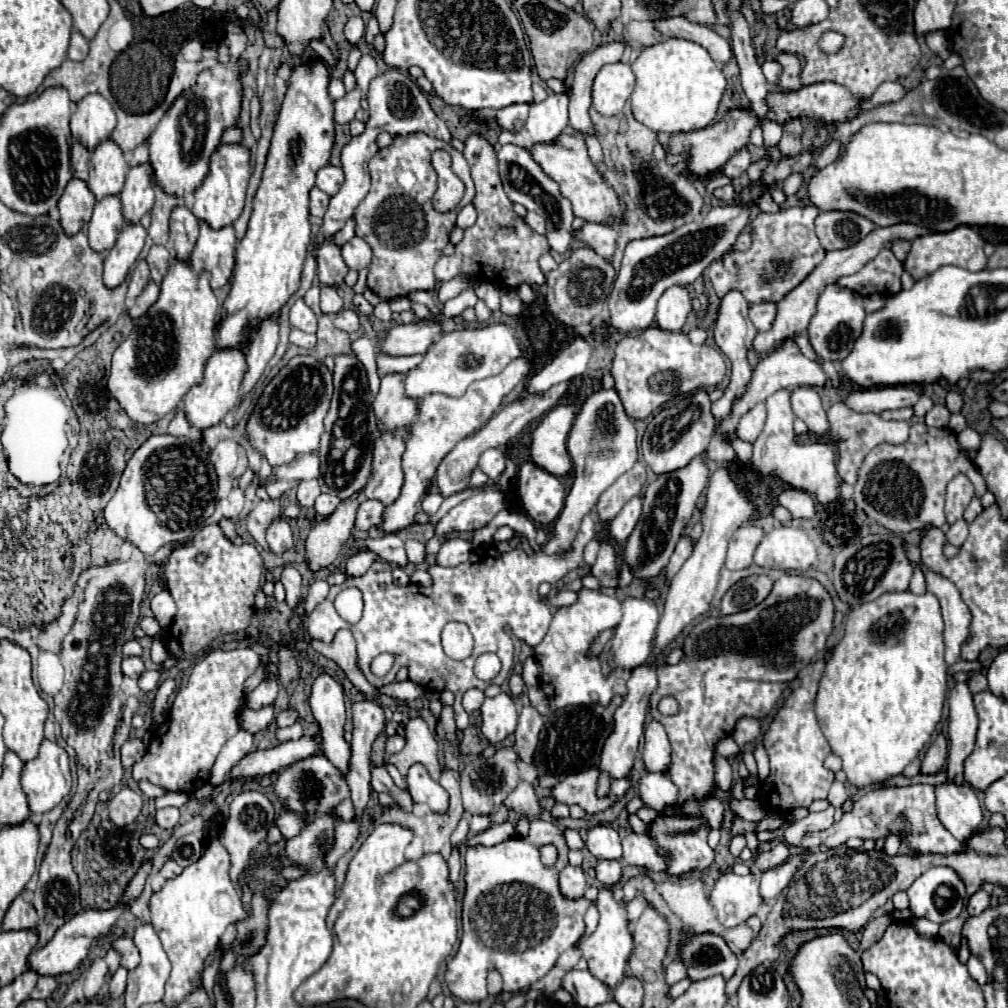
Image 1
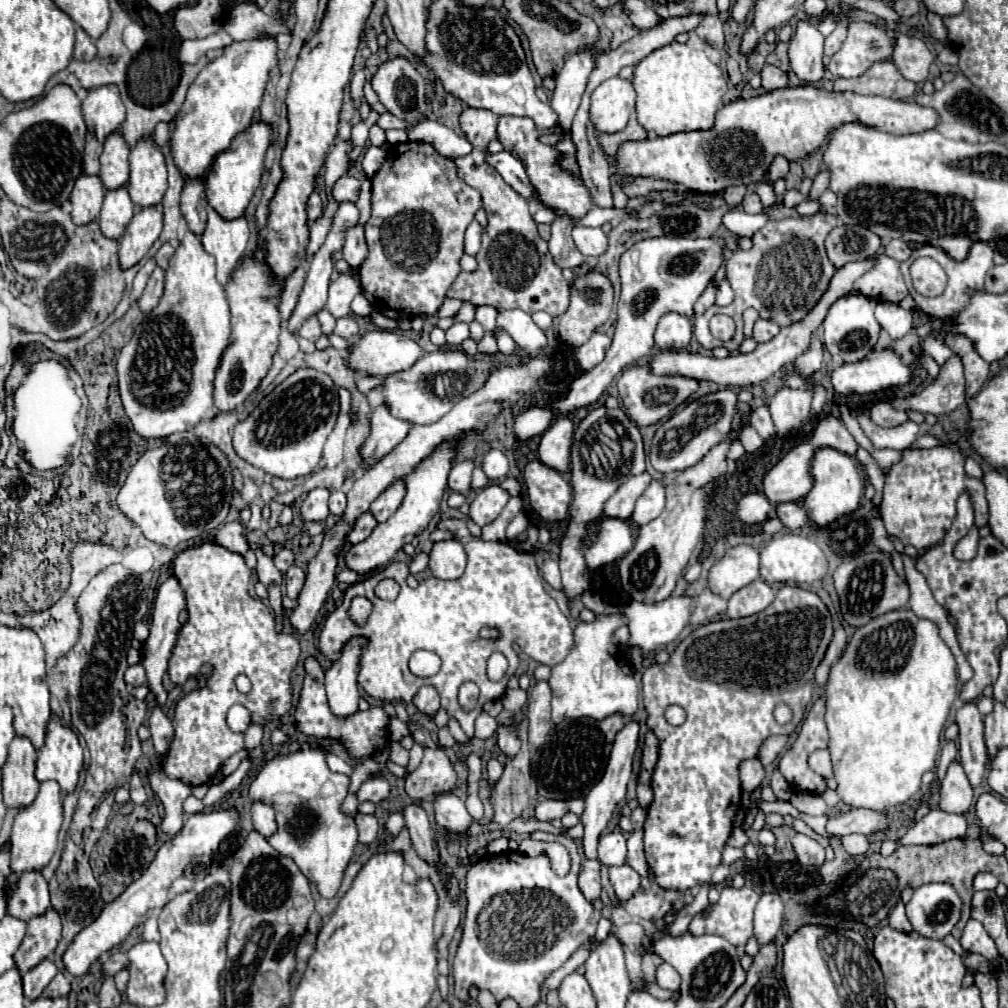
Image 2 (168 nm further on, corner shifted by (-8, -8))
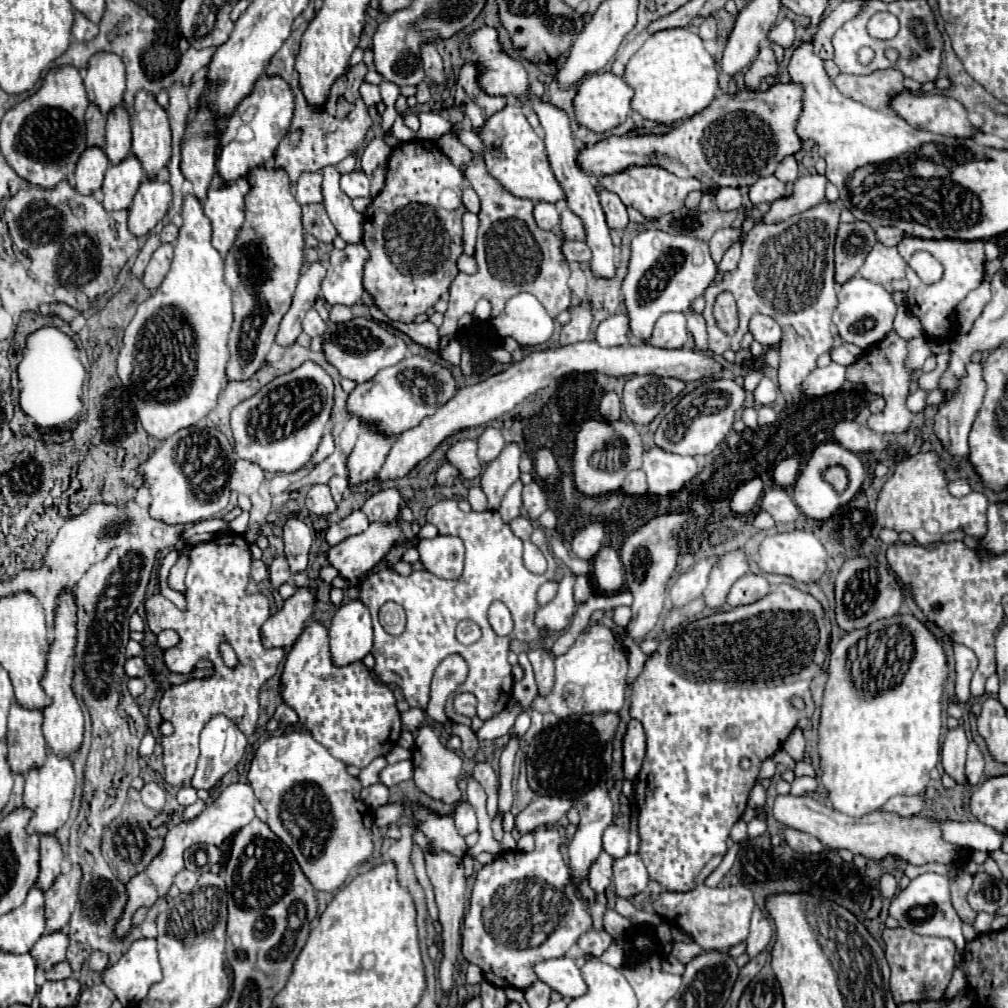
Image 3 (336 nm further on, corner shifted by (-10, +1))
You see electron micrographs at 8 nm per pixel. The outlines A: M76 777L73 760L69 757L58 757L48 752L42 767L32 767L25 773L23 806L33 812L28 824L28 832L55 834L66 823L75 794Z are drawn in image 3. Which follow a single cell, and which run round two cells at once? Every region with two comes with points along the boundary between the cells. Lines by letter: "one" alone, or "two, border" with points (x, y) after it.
A: one

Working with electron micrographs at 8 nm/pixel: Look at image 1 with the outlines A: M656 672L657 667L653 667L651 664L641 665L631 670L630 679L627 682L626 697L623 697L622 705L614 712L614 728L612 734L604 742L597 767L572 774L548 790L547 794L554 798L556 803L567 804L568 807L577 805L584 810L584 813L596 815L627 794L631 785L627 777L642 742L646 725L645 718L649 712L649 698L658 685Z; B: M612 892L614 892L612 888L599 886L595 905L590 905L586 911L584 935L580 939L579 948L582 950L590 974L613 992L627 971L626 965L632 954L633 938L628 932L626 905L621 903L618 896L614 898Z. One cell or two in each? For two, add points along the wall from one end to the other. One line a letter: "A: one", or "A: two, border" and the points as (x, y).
A: two, border (597, 767), (595, 793), (599, 797), (609, 793), (614, 779), (627, 778)
B: two, border (595, 905), (598, 912), (596, 927), (591, 934), (580, 941)

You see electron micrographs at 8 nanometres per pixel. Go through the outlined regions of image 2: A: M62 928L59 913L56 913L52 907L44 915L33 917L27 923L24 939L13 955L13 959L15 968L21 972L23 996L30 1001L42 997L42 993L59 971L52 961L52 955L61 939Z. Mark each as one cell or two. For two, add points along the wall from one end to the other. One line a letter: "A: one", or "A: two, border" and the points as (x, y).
A: two, border (51, 958), (42, 959), (21, 975)

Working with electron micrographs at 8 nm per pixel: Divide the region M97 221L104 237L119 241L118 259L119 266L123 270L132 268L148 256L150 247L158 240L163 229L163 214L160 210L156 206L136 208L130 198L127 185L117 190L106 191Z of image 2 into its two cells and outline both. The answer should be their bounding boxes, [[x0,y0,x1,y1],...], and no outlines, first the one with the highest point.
[[98,185,136,240],[119,206,163,270]]

